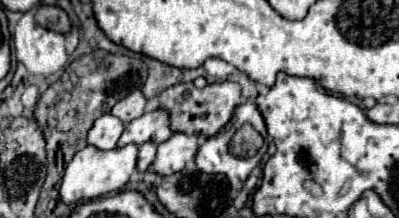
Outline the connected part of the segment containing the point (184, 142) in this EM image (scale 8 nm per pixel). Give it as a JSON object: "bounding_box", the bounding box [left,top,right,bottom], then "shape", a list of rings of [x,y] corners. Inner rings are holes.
{"bounding_box":[151,132,201,176],"shape":[[[181,132],[173,134],[167,142],[159,144],[157,158],[151,168],[163,176],[183,170],[191,160],[195,160],[199,142],[201,134],[181,134]]]}

